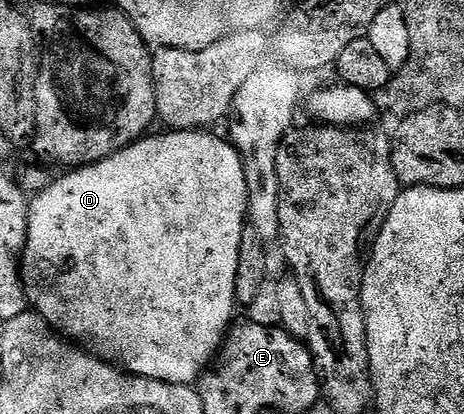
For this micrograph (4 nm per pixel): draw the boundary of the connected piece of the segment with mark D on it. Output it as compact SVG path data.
M200 129L200 130L198 130L198 131L173 131L173 130L168 130L168 131L167 131L167 132L166 132L166 133L163 133L163 134L167 134L167 135L155 135L155 134L156 134L156 133L151 133L151 134L148 134L148 135L147 135L147 136L146 136L146 137L144 137L144 138L141 138L141 139L139 139L139 140L138 140L138 141L137 141L137 142L136 142L136 143L130 143L130 145L129 145L129 146L128 146L128 147L123 147L123 148L121 148L121 149L120 149L120 151L116 151L116 152L115 152L115 154L113 154L113 155L111 155L111 156L109 156L109 157L108 157L108 159L103 159L103 160L102 160L102 161L101 161L101 162L99 162L99 163L89 163L89 164L87 164L87 166L86 166L86 167L81 167L81 168L78 168L78 169L71 169L71 170L68 170L68 171L67 171L67 172L66 172L66 173L63 173L63 176L61 176L61 177L60 177L60 179L59 179L59 176L58 176L58 178L56 178L56 179L55 179L55 180L54 180L54 181L52 181L52 182L51 182L51 183L50 183L50 185L49 185L49 186L47 186L47 187L46 187L46 188L45 188L45 190L44 190L44 191L40 191L40 192L38 192L38 194L36 194L36 195L35 195L35 196L34 196L34 198L32 198L32 199L31 199L31 200L30 200L30 203L29 203L29 206L28 206L28 233L27 233L27 242L26 242L26 243L25 243L25 245L24 245L24 247L23 247L23 252L22 252L22 256L21 256L21 276L22 276L22 286L23 286L23 288L24 288L24 290L25 290L25 291L26 291L26 292L27 292L27 302L28 302L28 304L30 304L30 306L31 306L31 307L32 307L32 308L33 308L33 310L34 310L34 312L35 312L35 314L37 314L37 315L40 315L40 317L42 317L42 318L43 318L43 319L44 319L44 321L45 321L45 322L46 322L46 323L47 323L47 326L48 326L48 327L50 327L50 328L51 328L51 330L52 330L52 331L54 331L54 332L56 332L56 333L58 333L58 334L59 334L59 335L60 335L60 336L63 336L63 337L66 337L66 338L67 338L67 339L68 339L68 340L71 340L71 341L74 341L74 342L75 342L75 343L76 343L76 344L78 344L78 346L80 346L80 347L82 347L82 348L84 348L84 349L86 349L86 350L87 350L87 351L88 351L88 352L90 352L90 354L92 354L92 355L94 355L94 356L95 356L95 358L97 358L97 359L102 359L102 360L103 360L103 362L104 362L104 363L110 363L110 364L112 364L112 365L114 365L114 366L116 366L116 367L118 367L118 368L120 368L120 369L122 369L122 370L124 370L124 371L126 371L126 372L128 372L128 373L130 373L130 374L132 374L132 375L139 375L139 376L140 376L140 377L141 377L141 378L142 378L142 379L156 379L156 380L157 380L157 381L161 381L161 382L162 382L162 383L169 383L169 384L172 384L172 385L191 385L191 384L194 384L194 383L195 383L195 382L196 382L196 380L198 380L198 379L199 379L199 378L200 378L200 376L202 376L202 374L203 374L203 372L204 372L204 371L206 371L206 370L207 370L207 368L208 368L208 366L209 366L209 364L210 364L210 363L211 363L211 362L212 362L212 360L214 360L214 358L215 358L215 356L216 356L216 354L217 354L217 352L218 352L218 350L219 350L219 348L220 348L220 347L222 347L222 345L223 345L223 340L224 340L224 338L225 338L225 336L226 336L226 334L227 334L227 332L228 332L228 330L229 330L229 328L230 328L230 327L231 327L231 326L232 326L232 323L233 323L233 318L232 318L232 319L231 319L231 314L233 314L233 313L234 313L234 311L235 311L235 310L237 310L237 304L236 304L236 301L235 301L235 282L236 282L236 281L237 281L237 269L238 269L238 268L239 268L239 246L240 246L240 245L241 245L241 237L242 237L242 236L243 236L243 228L244 228L244 226L245 226L245 224L246 224L246 223L247 223L247 186L246 186L246 185L245 185L245 171L244 171L244 169L243 169L243 158L242 158L242 157L240 157L240 155L239 155L239 154L238 154L238 153L237 153L237 149L236 149L236 148L235 148L235 146L234 146L234 145L233 145L233 144L231 144L231 142L230 142L230 141L228 141L228 140L227 140L227 139L226 139L226 138L223 138L223 139L218 139L218 137L217 137L217 136L215 136L215 135L211 135L211 134L215 134L215 133L208 133L208 132L207 132L207 131L206 131L206 130L203 130L203 129Z

